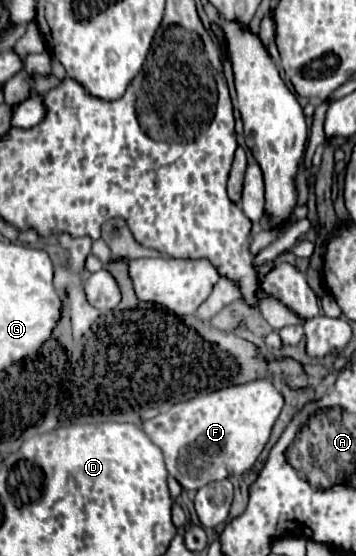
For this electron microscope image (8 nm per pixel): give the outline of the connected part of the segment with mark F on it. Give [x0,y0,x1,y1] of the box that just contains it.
[141,378,283,490]

